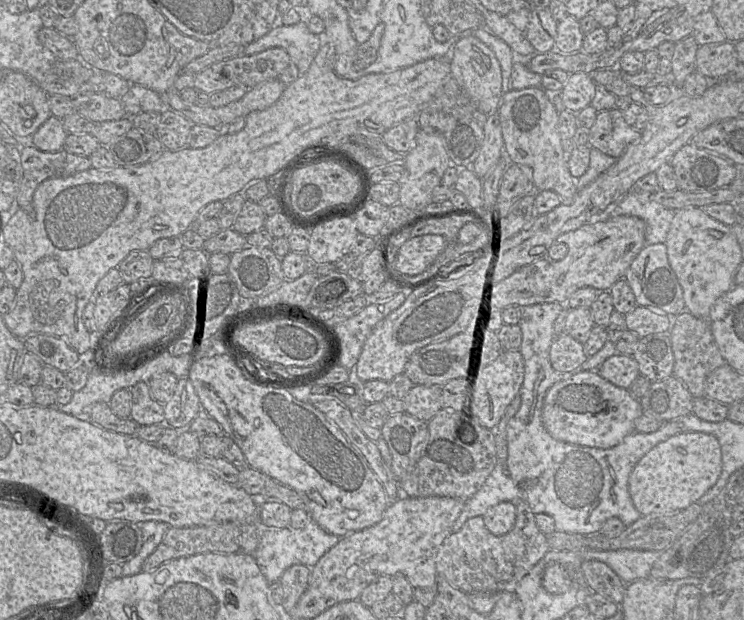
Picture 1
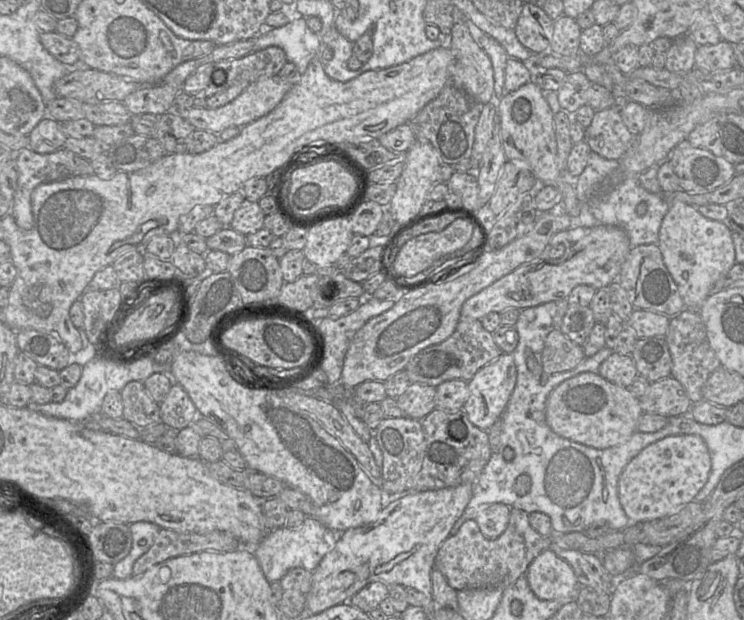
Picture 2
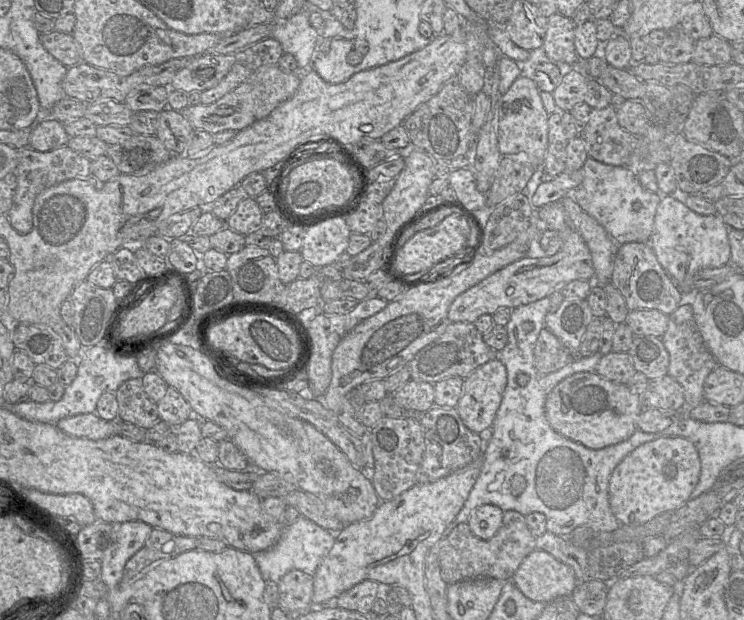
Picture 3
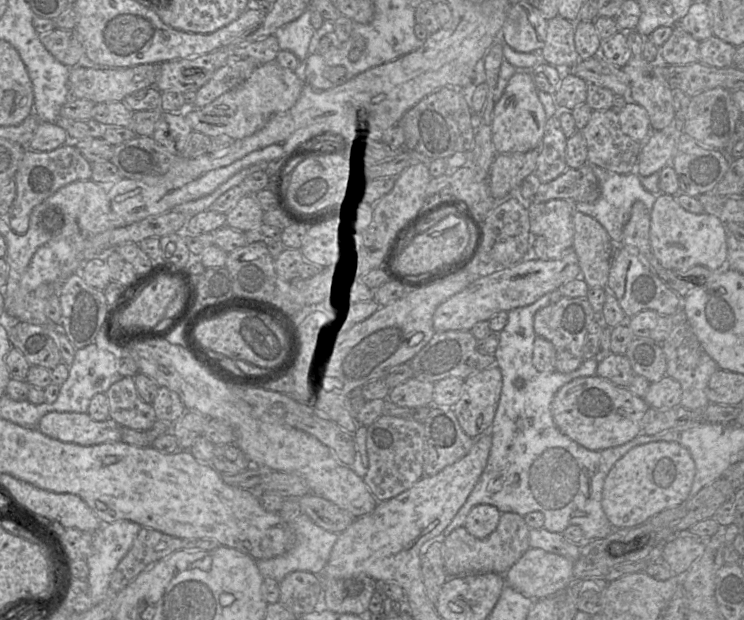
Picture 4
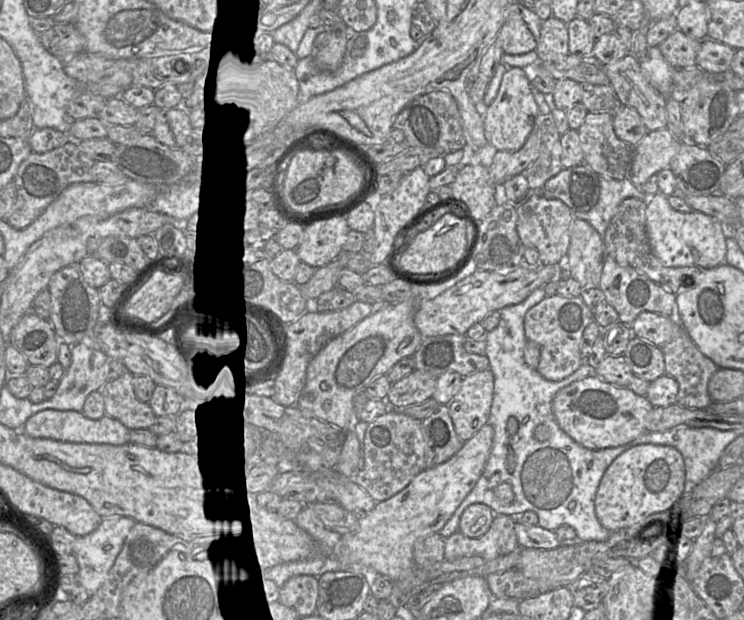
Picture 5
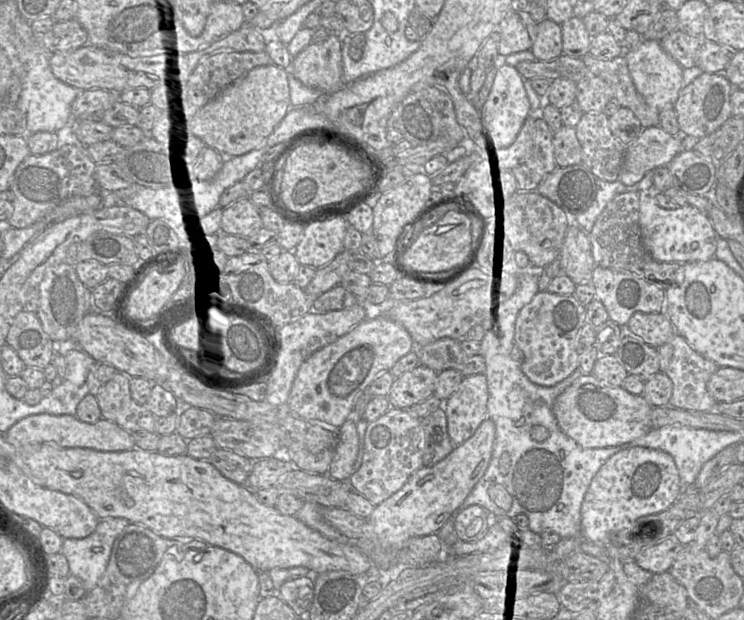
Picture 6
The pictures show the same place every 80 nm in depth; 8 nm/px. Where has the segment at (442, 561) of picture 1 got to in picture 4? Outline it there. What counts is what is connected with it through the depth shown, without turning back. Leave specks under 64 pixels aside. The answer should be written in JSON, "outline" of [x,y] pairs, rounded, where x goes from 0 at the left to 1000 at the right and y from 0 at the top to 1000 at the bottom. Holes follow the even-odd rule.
{"outline":[[[675,827],[668,852],[653,868],[634,865],[625,850],[613,852],[597,868],[594,898],[603,932],[644,924],[668,924],[676,927],[712,884],[712,852],[704,832],[695,827]]]}

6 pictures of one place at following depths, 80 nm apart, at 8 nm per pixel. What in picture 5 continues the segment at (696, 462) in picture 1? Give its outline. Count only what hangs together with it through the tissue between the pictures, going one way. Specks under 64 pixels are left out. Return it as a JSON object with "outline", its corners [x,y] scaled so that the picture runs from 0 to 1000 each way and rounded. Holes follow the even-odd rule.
{"outline":[[[859,716],[829,735],[813,758],[798,805],[800,827],[819,858],[844,852],[883,826],[901,824],[918,800],[921,748],[906,721]]]}

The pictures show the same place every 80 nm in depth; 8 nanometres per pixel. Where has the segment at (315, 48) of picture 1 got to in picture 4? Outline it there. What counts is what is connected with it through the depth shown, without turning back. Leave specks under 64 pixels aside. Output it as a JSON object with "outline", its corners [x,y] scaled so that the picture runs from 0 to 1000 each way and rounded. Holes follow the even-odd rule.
{"outline":[[[413,13],[398,32],[379,42],[367,55],[378,81],[392,84],[402,98],[414,90],[414,76],[423,52],[417,39],[419,16]]]}

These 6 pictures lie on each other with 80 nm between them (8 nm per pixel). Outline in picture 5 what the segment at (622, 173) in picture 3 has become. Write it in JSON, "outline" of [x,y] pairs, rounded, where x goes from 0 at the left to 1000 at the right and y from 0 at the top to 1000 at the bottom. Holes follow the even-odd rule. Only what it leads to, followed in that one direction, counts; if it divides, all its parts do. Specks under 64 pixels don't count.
{"outline":[[[805,285],[806,315],[800,332],[789,342],[770,342],[772,352],[789,356],[810,382],[833,329],[843,319],[868,326],[872,318],[845,287],[827,290]]]}

